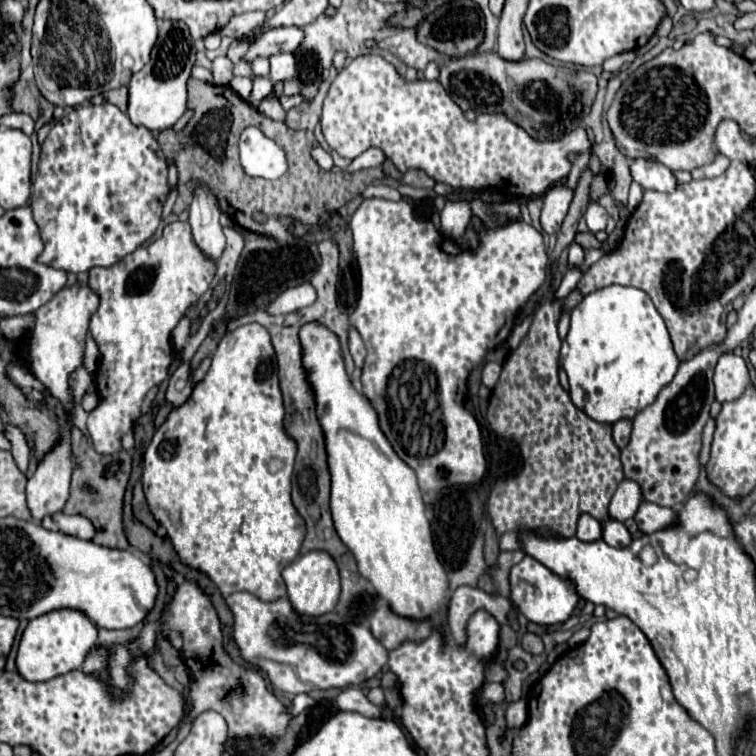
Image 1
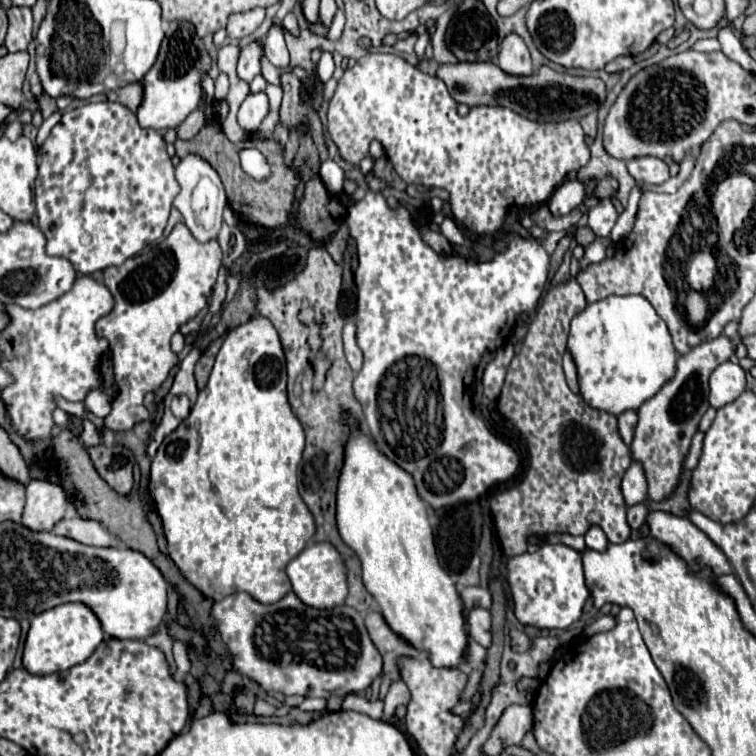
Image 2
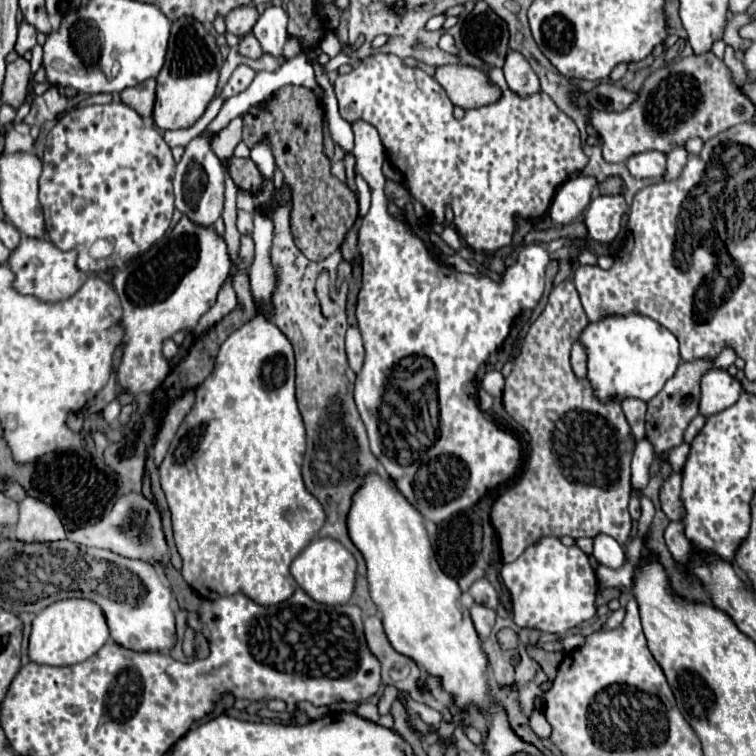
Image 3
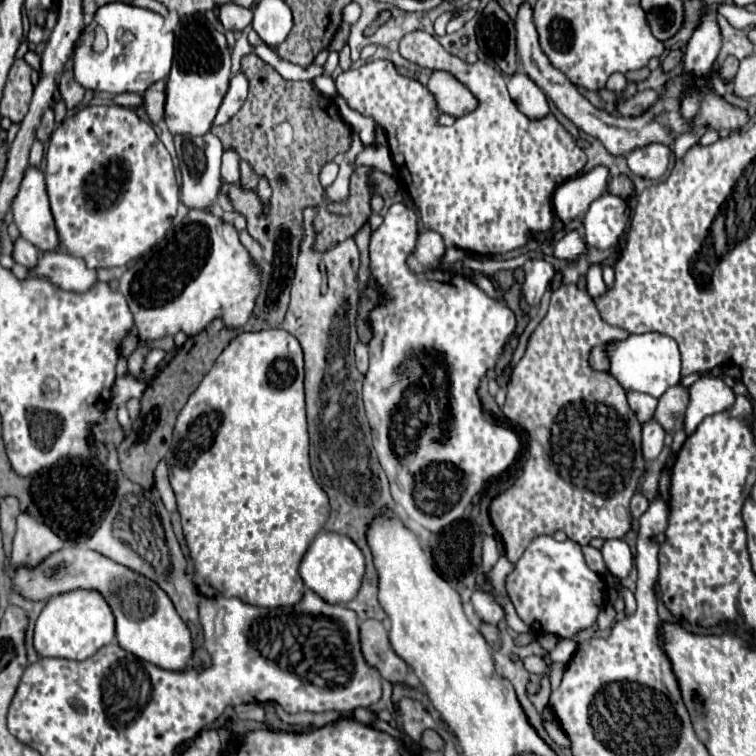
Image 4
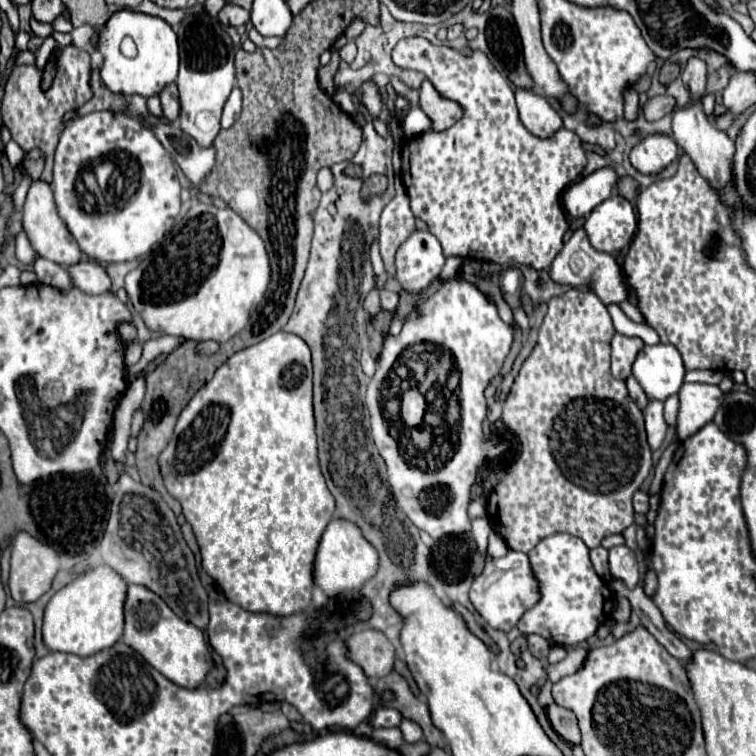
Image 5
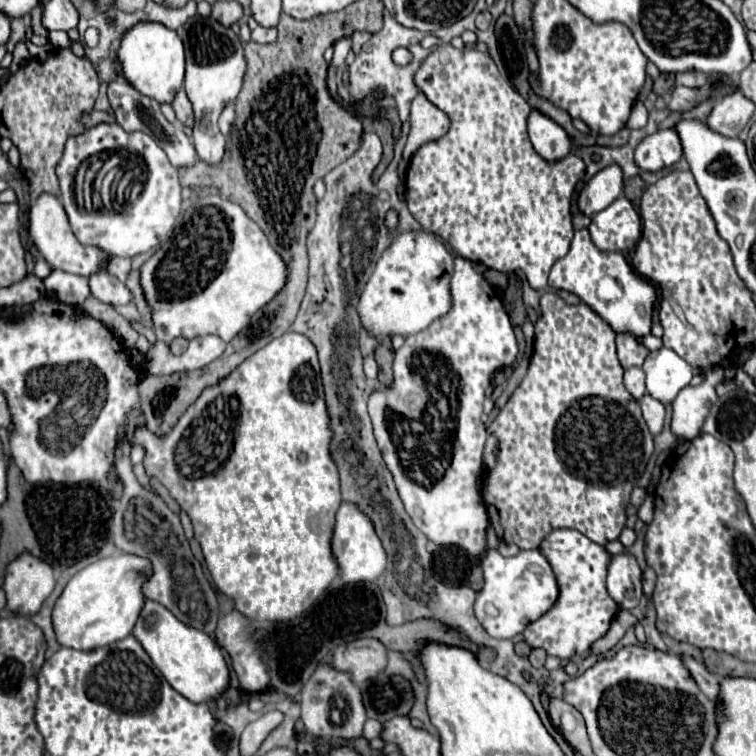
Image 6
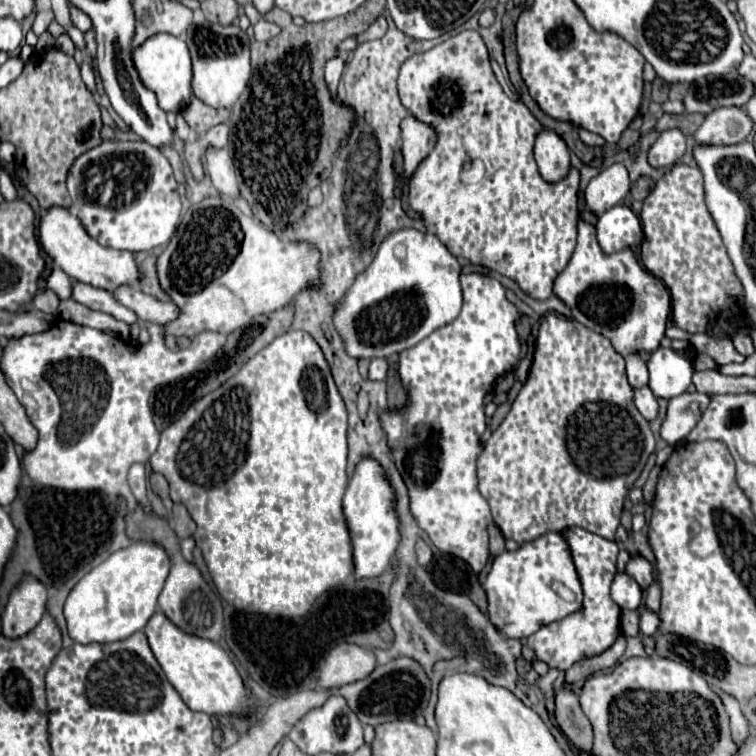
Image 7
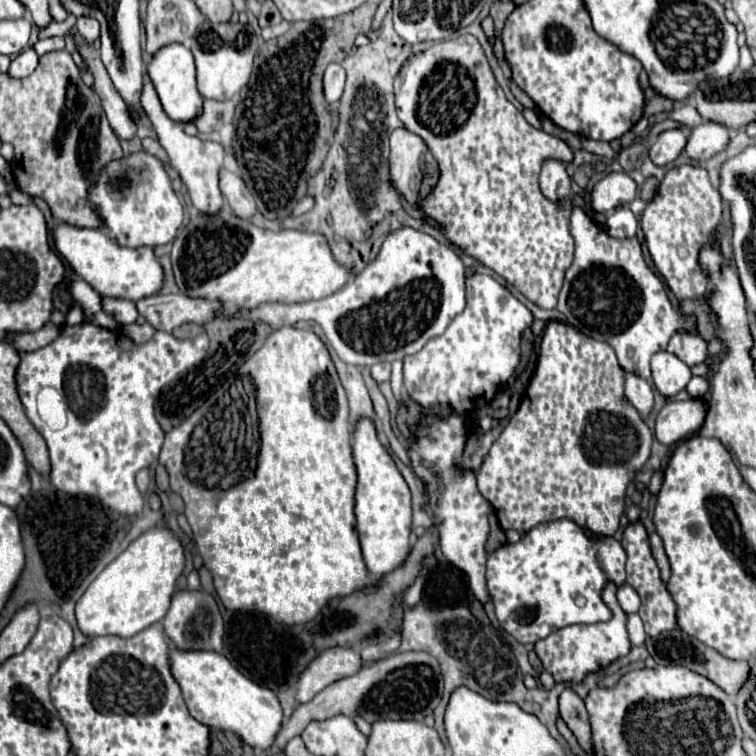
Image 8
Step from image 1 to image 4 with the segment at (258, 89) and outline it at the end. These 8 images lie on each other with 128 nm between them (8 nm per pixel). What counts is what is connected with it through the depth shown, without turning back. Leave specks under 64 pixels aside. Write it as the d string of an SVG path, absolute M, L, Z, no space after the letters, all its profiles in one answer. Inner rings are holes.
M226 148L222 154L222 178L226 184L236 184L238 182L238 162L240 156L236 154L236 150Z

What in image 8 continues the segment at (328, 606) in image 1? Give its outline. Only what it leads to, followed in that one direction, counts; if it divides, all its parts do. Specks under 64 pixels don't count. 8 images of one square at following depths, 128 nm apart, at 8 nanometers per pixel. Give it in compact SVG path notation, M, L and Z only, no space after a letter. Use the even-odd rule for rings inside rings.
M360 418L354 428L354 466L358 476L354 494L354 514L362 546L362 558L366 570L372 576L384 576L398 568L410 552L412 500L402 474L398 472L392 456L382 446L372 420L368 418Z

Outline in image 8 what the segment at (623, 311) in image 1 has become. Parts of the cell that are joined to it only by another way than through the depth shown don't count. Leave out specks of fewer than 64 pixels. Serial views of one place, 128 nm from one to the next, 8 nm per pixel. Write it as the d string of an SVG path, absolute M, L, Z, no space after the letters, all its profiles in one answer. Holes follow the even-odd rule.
M656 352L652 356L652 382L662 396L676 396L690 382L690 368L670 352Z

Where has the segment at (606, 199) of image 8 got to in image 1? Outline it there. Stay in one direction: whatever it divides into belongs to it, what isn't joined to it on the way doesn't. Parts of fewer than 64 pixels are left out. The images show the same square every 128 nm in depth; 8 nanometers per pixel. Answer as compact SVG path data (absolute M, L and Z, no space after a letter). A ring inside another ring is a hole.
M554 186L544 194L544 208L540 214L540 224L546 234L556 234L572 202L572 190L566 186Z

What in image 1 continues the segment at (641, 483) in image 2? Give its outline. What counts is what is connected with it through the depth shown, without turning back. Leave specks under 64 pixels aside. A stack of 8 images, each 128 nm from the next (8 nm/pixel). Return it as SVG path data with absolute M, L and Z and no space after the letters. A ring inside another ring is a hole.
M622 480L618 490L614 492L614 496L610 500L608 514L612 520L624 522L636 514L636 508L640 506L640 502L642 502L640 486L632 480Z

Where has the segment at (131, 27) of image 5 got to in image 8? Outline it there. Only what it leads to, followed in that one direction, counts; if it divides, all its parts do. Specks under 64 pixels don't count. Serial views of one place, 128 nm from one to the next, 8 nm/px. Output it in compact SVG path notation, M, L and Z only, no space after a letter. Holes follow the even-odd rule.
M174 42L168 46L162 46L152 60L146 66L146 72L154 84L154 90L160 98L160 104L164 112L174 120L174 122L190 122L202 112L202 96L196 90L196 68L194 68L194 56L192 52Z

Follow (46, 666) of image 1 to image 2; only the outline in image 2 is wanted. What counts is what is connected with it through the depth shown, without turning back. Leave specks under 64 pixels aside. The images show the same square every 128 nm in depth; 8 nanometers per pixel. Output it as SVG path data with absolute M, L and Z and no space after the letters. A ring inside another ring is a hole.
M80 602L60 604L60 606L54 606L50 610L38 614L30 622L22 664L28 672L32 672L36 676L46 676L46 674L54 674L58 670L68 670L76 664L82 664L88 656L92 656L92 652L102 642L102 638L104 638L104 632L102 632L100 620L88 606L84 606Z

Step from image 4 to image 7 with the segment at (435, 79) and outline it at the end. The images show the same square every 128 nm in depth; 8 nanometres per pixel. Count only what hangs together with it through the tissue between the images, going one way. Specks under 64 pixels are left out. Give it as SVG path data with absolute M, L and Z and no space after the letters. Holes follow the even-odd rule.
M408 114L402 120L402 156L404 156L404 176L410 178L436 144L436 132L430 124L416 120Z

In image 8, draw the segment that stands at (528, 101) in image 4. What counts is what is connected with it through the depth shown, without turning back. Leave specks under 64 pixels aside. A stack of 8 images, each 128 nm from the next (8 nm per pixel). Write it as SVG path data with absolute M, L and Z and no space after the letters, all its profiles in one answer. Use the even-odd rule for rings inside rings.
M544 160L540 172L540 188L542 194L554 202L564 200L570 194L570 176L562 160Z

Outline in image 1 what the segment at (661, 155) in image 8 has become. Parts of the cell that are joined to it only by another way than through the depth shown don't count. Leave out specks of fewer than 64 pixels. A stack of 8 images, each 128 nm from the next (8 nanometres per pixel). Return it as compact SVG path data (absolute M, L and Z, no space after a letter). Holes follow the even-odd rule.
M636 158L632 162L632 178L644 190L658 190L658 192L672 192L676 188L676 178L670 168L656 160Z

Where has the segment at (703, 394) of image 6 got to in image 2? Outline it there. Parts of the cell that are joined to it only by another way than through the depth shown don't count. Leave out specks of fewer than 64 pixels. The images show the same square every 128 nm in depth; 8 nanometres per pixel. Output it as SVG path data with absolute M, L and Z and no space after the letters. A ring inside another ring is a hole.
M724 362L710 376L710 406L722 408L746 390L746 374L740 364Z

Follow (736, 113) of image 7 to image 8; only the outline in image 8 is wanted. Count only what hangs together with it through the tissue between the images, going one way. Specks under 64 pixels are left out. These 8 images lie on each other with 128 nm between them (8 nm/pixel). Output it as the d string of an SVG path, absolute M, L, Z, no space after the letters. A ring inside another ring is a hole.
M704 122L700 126L694 126L688 144L686 144L686 154L692 160L708 160L714 154L726 150L730 144L730 128L718 122Z

